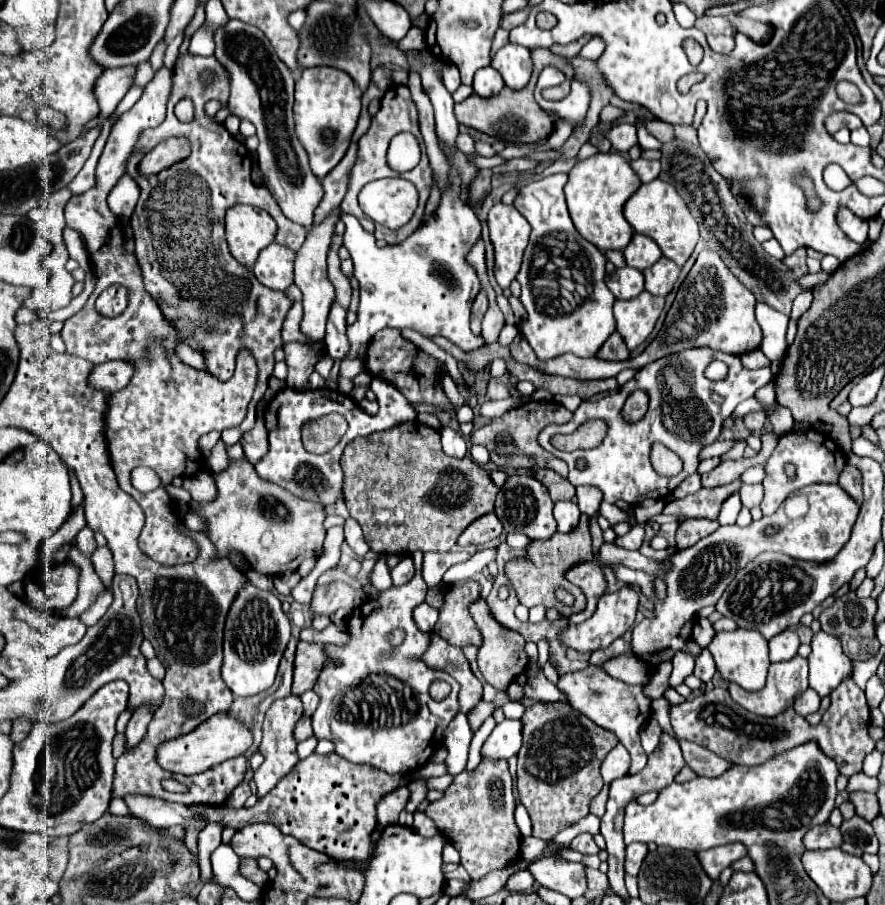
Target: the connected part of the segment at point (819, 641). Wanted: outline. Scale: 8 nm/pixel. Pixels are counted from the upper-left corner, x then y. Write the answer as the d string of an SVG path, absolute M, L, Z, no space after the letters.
M824 631L814 633L808 663L810 663L810 689L814 689L820 697L830 695L840 685L842 679L852 677L854 673L854 665L844 655L840 641Z

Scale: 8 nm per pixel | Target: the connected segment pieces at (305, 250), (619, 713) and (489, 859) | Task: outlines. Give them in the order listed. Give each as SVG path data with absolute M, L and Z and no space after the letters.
M336 209L322 225L312 227L308 231L304 245L296 253L296 281L294 283L304 293L304 297L302 297L304 317L302 317L300 329L302 329L302 335L308 337L310 341L324 337L324 325L326 325L326 319L330 313L330 305L334 303L334 287L326 277L326 255L330 249L330 237L334 233L334 223L338 221L338 217L340 217L340 209Z
M588 665L584 671L566 673L558 679L558 689L568 697L568 703L580 711L582 715L590 717L596 725L612 731L618 741L628 749L632 757L630 773L642 771L646 765L646 753L640 745L640 729L650 717L650 699L642 695L642 687L630 687L628 683L614 683L614 677L610 677L604 669Z
M486 761L474 771L462 771L454 777L440 801L426 807L426 815L436 823L438 831L460 853L460 865L468 871L470 879L482 879L490 871L504 869L506 865L520 861L522 835L514 823L516 799L512 793L512 775L508 761Z

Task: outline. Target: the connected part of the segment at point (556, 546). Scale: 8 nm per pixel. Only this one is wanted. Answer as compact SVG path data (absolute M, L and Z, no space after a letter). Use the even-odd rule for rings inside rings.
M588 515L580 517L580 523L576 529L572 529L566 535L554 533L550 539L546 541L534 541L528 547L528 559L526 561L510 561L506 565L506 575L512 583L512 587L518 593L518 599L522 605L526 607L534 607L534 605L544 605L546 609L556 609L564 615L572 615L576 611L582 611L586 605L584 593L570 581L566 581L566 569L570 569L570 565L578 565L578 561L590 561L592 557L592 539L590 539L590 529L588 529ZM556 589L566 589L576 601L572 607L566 607L564 603L560 603L554 595Z

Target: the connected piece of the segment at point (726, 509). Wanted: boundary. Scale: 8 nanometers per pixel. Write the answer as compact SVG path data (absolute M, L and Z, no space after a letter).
M732 493L732 495L722 503L722 513L726 513L726 517L718 517L718 523L720 523L720 525L734 525L740 507L742 507L740 495L738 495L738 493Z

